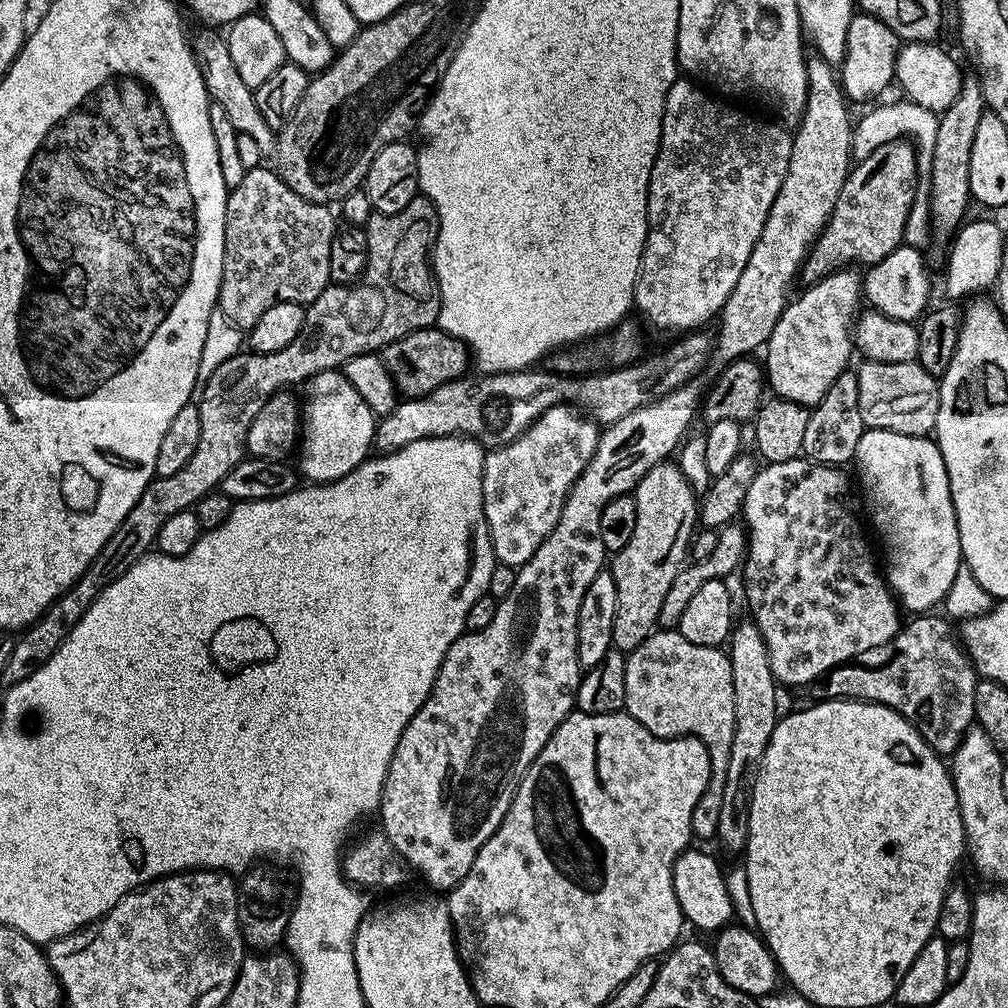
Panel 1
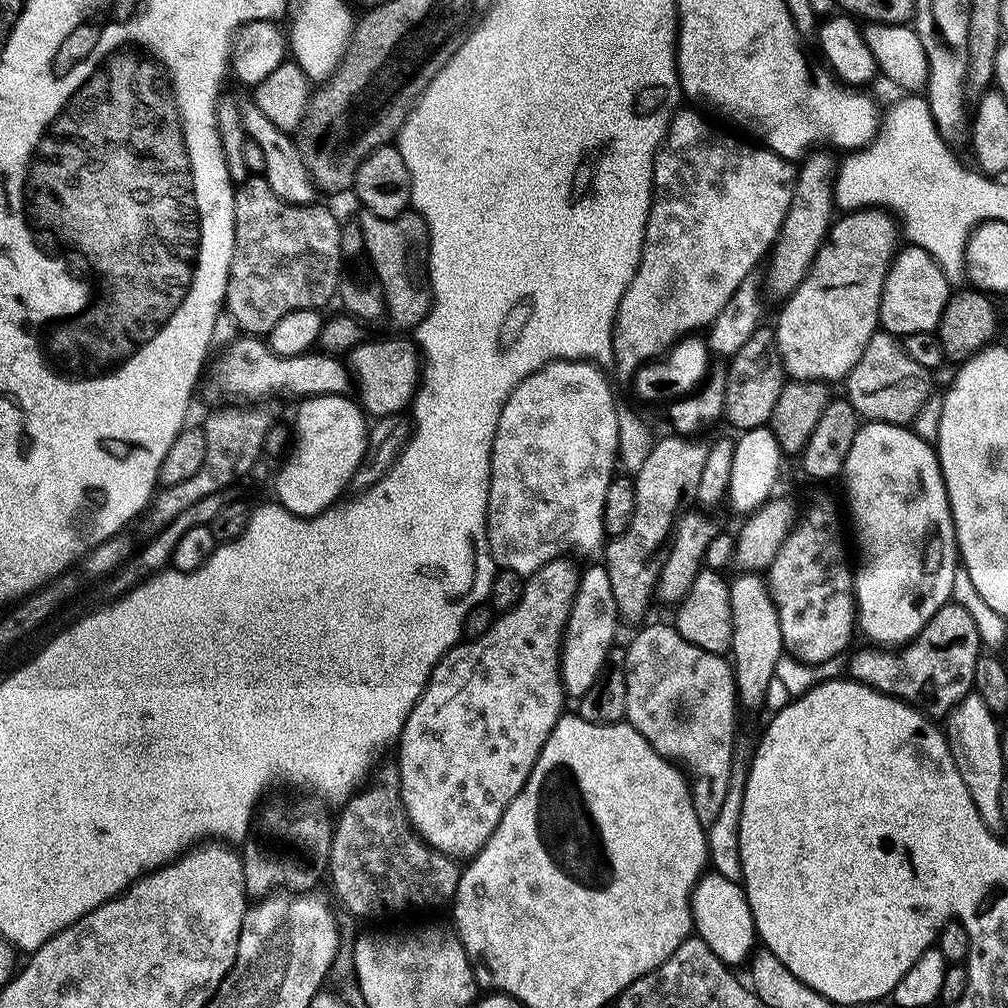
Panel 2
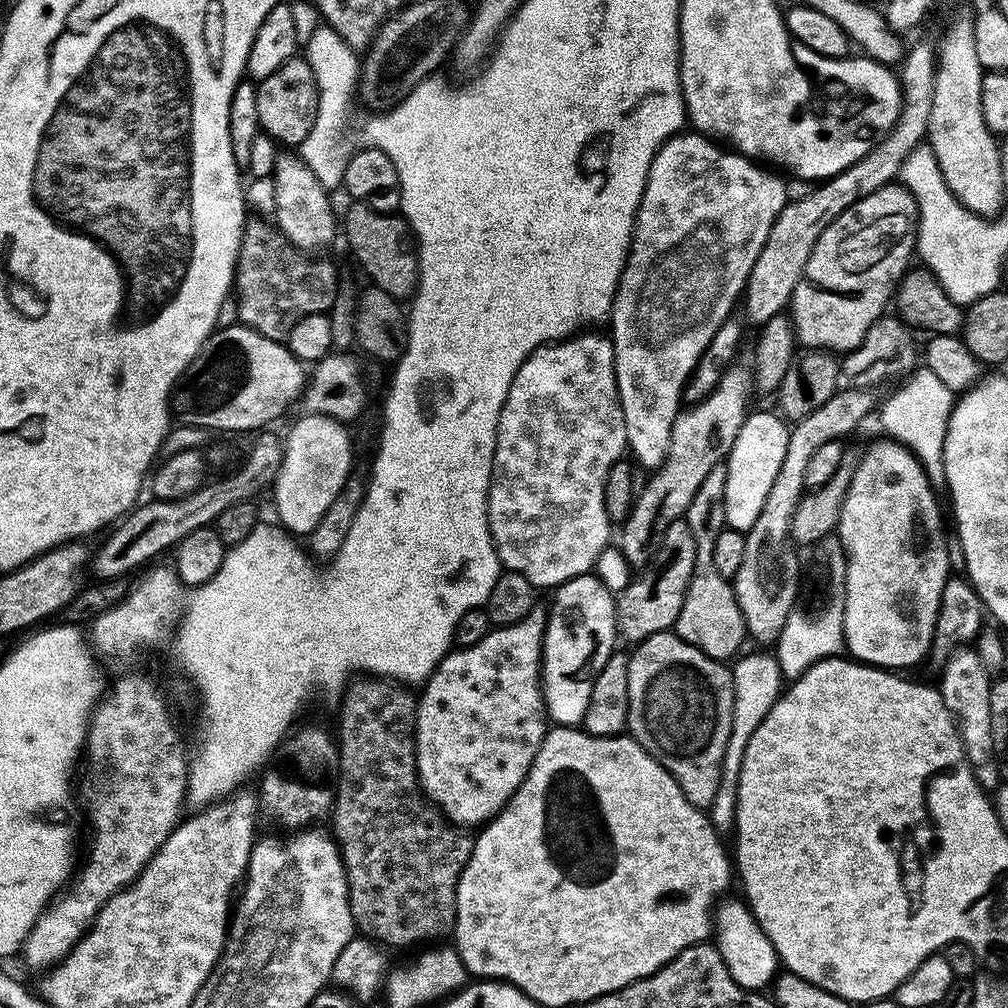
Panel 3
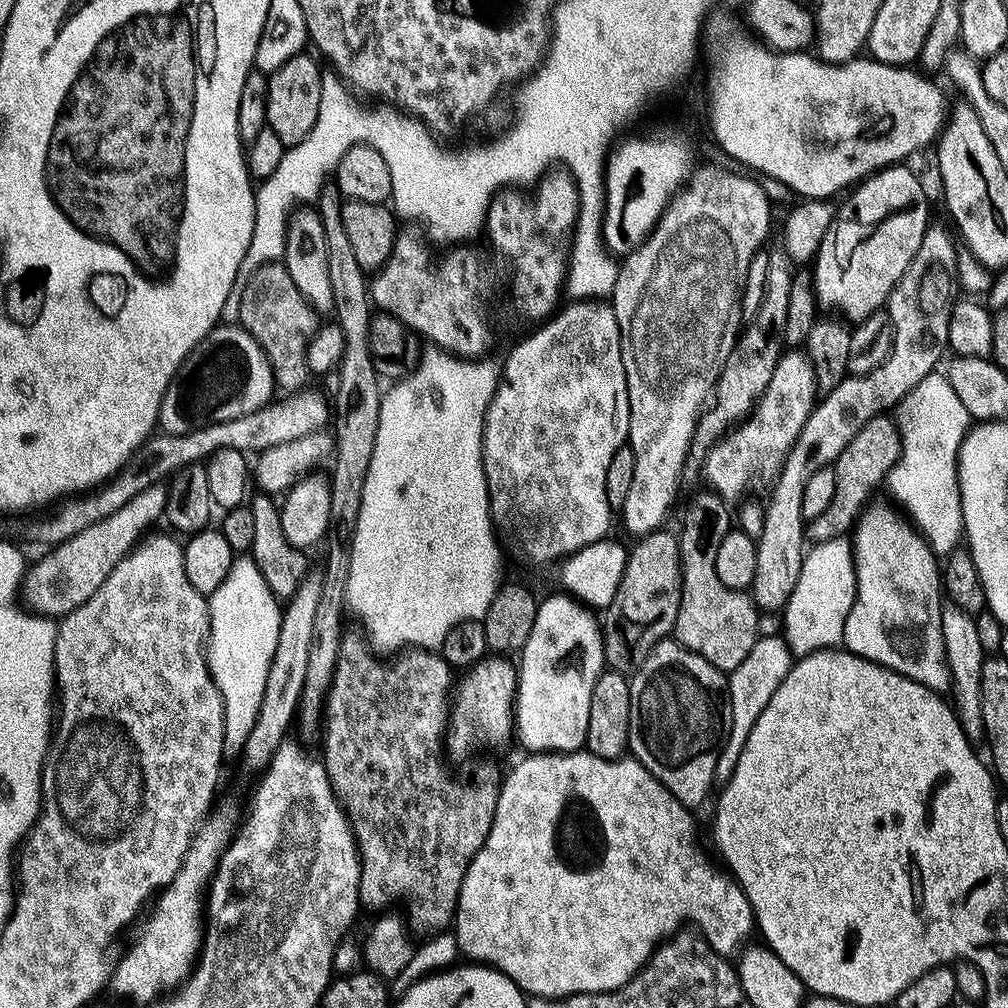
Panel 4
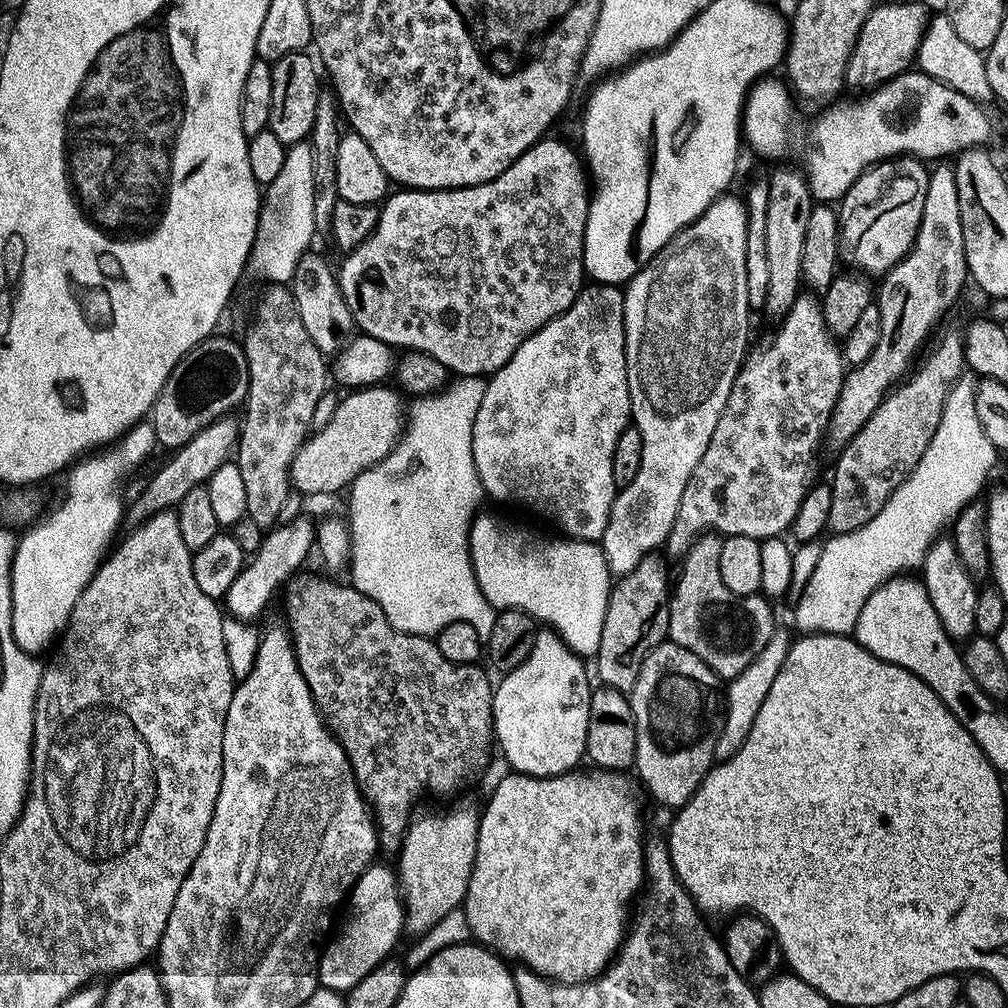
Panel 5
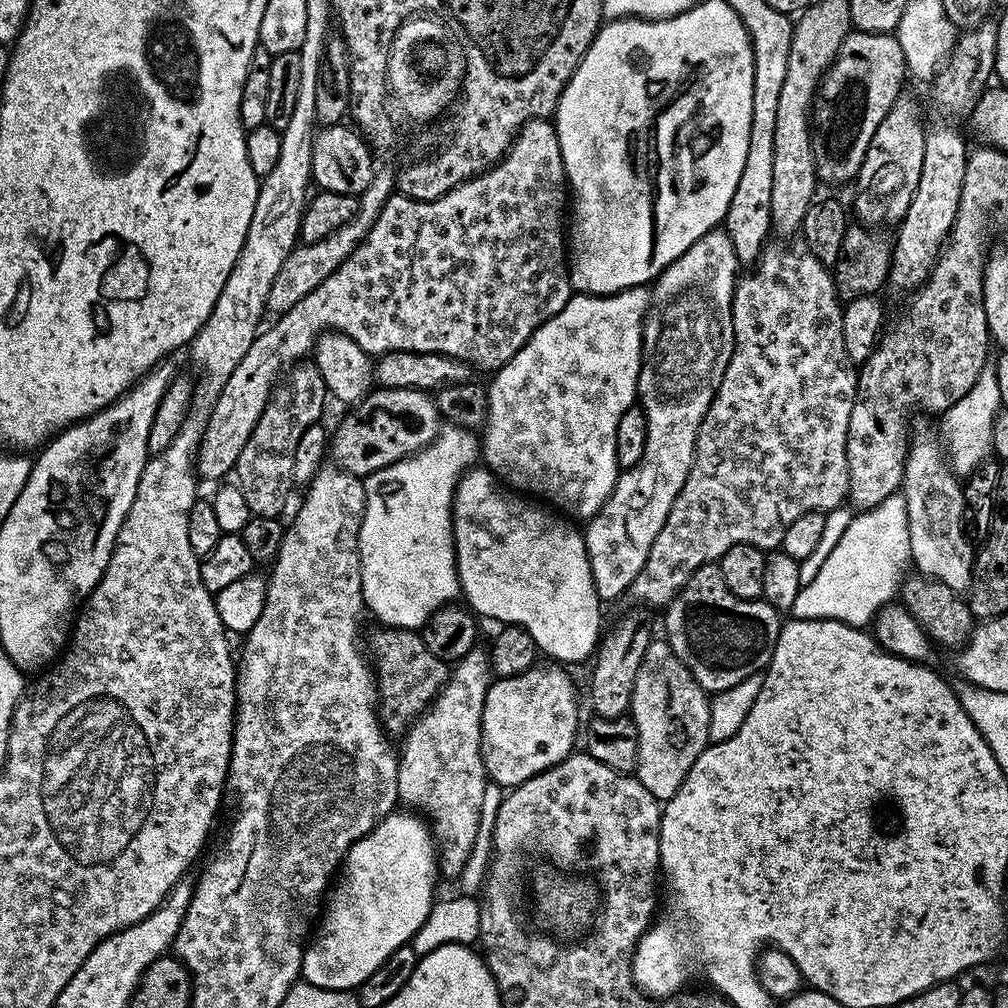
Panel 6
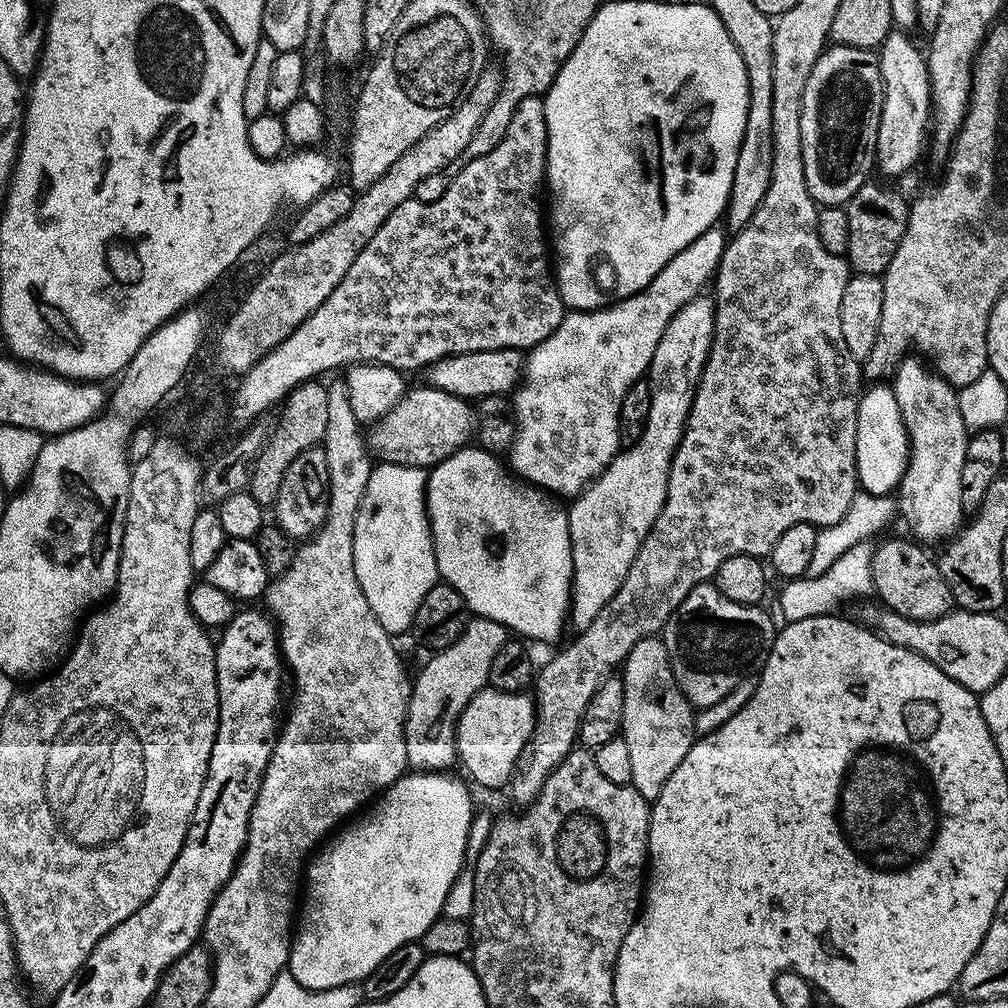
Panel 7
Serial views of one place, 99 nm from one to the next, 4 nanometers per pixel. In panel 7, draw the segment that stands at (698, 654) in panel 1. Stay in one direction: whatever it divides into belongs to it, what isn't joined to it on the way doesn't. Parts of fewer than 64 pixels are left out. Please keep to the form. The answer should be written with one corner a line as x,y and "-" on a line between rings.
659,635
642,638
631,648
624,658
622,679
624,717
620,726
630,750
630,766
634,769
631,785
651,802
662,794
662,786
666,786
674,770
682,766
682,758
690,754
696,743
696,712
676,684
668,651

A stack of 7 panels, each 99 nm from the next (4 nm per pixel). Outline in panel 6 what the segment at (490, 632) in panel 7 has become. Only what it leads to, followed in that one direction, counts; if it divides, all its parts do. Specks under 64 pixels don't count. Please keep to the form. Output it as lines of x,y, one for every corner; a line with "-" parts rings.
478,646
472,648
453,665
448,682
427,711
409,725
398,752
399,801
413,811
428,814
438,843
439,869
452,878
459,877
474,846
484,788
489,782
481,754
481,720
491,683
489,653

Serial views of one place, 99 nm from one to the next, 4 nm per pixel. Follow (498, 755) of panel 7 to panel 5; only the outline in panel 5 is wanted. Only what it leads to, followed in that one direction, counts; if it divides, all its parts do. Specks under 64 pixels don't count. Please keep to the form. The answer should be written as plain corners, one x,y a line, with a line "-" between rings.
551,630
537,631
530,658
503,677
492,693
492,730
495,743
504,751
513,773
521,776
561,776
577,767
586,753
586,726
590,722
590,698
593,685
588,685
585,661
568,643

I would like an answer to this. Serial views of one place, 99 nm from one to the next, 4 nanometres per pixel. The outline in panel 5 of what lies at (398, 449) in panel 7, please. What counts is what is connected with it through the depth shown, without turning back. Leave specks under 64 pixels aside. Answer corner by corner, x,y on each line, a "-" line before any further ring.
369,386
341,395
330,422
326,422
322,430
312,432
294,454
288,471
291,487
308,496
328,496
343,488
345,491
358,474
391,454
400,440
405,423
406,400
395,387

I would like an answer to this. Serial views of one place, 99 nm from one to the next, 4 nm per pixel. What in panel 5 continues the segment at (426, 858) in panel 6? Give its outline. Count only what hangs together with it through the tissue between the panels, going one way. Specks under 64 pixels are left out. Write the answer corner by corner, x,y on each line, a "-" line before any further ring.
379,862
369,866
356,880
350,893
350,904
351,900
348,921
337,934
336,941
321,951
318,969
319,983
341,994
347,993
382,961
389,959
391,952
388,951
395,946
396,939
401,938
404,927
404,906
397,887
397,873
391,867
388,869

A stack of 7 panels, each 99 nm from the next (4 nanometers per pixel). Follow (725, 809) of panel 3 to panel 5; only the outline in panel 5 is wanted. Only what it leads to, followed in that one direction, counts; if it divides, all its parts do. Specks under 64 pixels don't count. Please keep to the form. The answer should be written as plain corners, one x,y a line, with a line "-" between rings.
777,627
772,633
770,642
762,646
762,651
742,674
738,674
726,684
726,707
724,709
724,725
722,734
718,738
716,760
729,760
736,751
746,742
746,734
750,734
750,726
754,726
754,718
758,718
758,710
762,710
762,702
766,702
766,694
770,694
770,686
774,686
774,678
778,678
778,670
788,657
788,647
792,645
794,636
786,629

